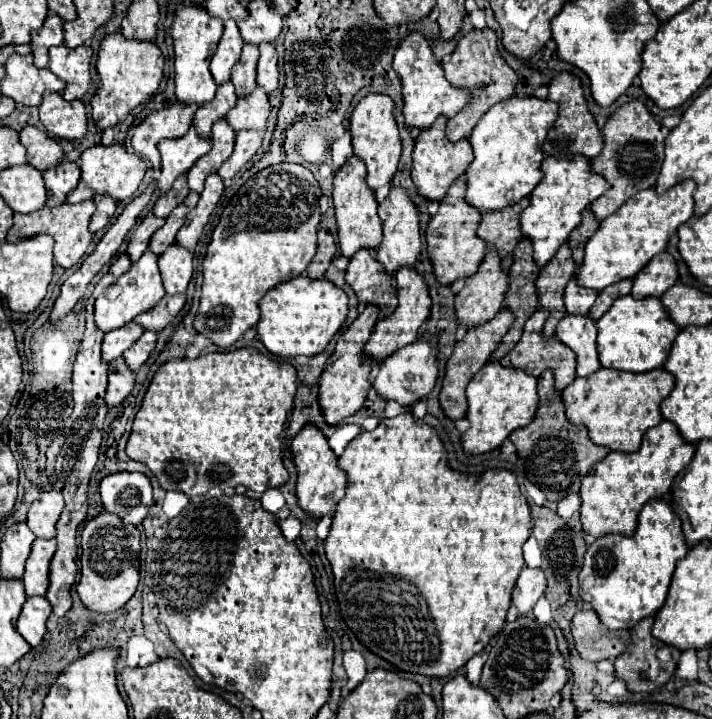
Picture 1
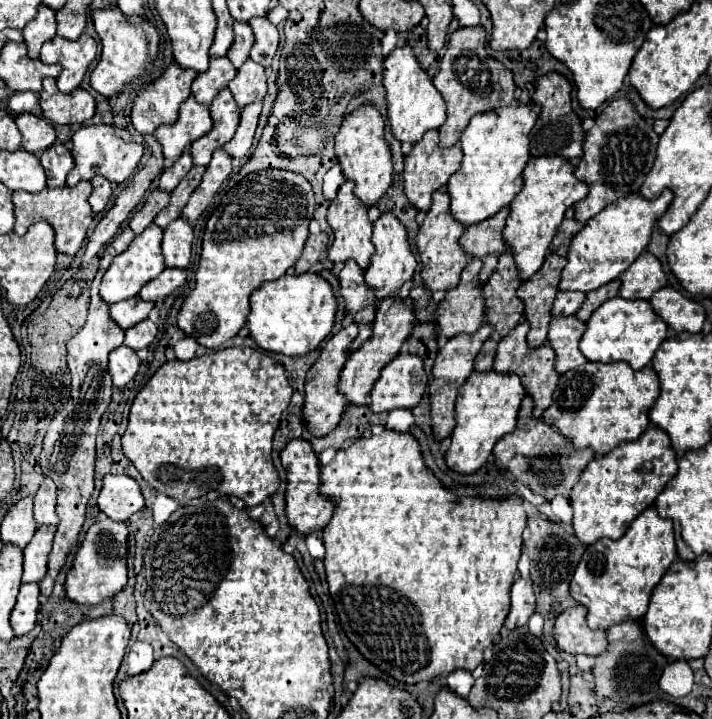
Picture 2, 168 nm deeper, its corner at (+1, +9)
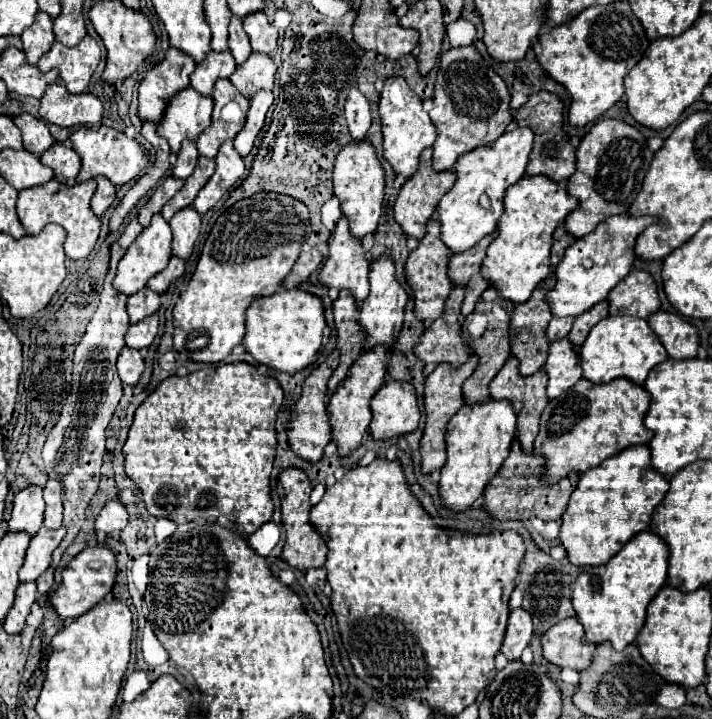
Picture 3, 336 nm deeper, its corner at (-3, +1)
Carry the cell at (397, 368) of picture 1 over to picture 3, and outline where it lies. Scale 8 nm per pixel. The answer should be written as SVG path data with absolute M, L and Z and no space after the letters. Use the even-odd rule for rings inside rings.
M389 382L389 384L381 386L375 392L375 396L371 398L371 414L373 414L373 418L369 424L369 434L375 440L389 440L389 438L397 438L397 436L405 436L405 434L413 432L421 418L415 388L407 382Z

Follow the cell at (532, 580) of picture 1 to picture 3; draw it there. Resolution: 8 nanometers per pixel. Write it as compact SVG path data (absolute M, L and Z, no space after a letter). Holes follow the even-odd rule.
M517 608L509 614L509 622L507 622L507 632L505 632L505 640L501 646L501 654L507 660L519 660L521 652L529 646L533 638L533 624L531 624L531 616L523 610Z

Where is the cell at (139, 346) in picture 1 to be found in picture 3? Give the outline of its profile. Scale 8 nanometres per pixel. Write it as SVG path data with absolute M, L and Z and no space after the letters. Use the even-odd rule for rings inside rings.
M151 314L151 316L143 318L139 324L131 324L127 334L125 334L127 346L131 346L135 350L147 348L153 342L153 338L157 336L157 326L159 326L159 316L157 314Z

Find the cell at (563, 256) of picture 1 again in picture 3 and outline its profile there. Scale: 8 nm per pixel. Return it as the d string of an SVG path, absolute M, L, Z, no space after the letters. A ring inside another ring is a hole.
M537 288L531 298L523 304L517 304L511 314L511 352L519 360L521 376L531 376L541 370L547 358L549 344L545 330L551 320L551 310L543 300L545 294L545 288Z

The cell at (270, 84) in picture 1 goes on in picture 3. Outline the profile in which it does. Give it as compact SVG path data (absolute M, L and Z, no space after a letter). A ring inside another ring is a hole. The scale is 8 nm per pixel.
M255 12L243 18L243 28L251 40L253 52L273 56L277 52L277 30L269 24L265 12Z

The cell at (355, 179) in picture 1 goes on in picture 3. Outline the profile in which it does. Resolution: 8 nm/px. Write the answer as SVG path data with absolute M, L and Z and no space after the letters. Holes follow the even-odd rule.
M339 220L331 238L329 238L329 256L319 272L319 282L327 288L337 288L337 290L347 290L353 298L355 304L361 304L369 296L369 262L363 256L363 246L361 240L355 240L347 228L347 220Z

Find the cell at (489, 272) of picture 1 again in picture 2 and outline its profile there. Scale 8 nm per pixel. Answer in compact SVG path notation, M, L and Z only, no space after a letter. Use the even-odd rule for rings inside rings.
M471 258L467 268L461 274L457 288L449 290L437 308L437 326L439 336L453 338L461 332L473 334L485 318L485 296L483 286L479 284L479 272L483 268L483 260Z

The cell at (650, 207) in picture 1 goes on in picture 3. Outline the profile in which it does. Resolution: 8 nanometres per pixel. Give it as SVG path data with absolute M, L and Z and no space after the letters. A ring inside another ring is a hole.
M611 216L599 224L593 232L583 238L577 238L567 250L561 262L555 268L555 286L547 292L547 304L553 316L579 316L591 306L603 302L607 294L631 272L635 262L635 240L649 226L657 222L653 216Z

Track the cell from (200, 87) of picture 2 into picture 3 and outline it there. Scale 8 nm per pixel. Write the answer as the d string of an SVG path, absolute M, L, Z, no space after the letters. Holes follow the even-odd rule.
M211 50L191 74L191 88L209 96L213 92L213 84L217 78L229 78L235 72L235 60L229 50L215 52Z

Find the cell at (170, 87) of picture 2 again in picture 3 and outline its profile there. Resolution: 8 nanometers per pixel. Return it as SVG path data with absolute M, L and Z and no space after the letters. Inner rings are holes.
M169 48L165 58L155 64L139 84L139 118L161 122L169 98L189 86L193 70L195 60L189 54Z

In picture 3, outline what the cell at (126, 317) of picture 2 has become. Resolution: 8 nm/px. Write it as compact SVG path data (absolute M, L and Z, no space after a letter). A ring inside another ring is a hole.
M147 286L143 290L131 294L127 300L127 312L129 312L131 324L143 320L143 316L155 314L157 310L159 310L159 294Z

